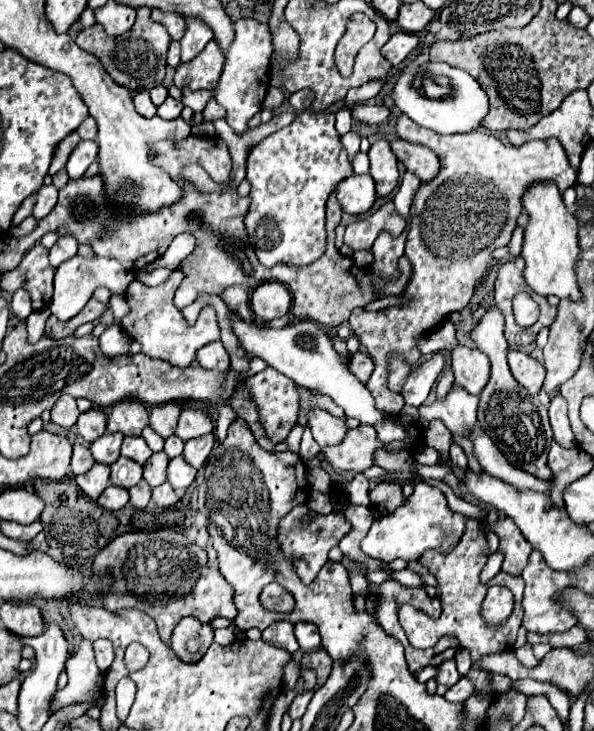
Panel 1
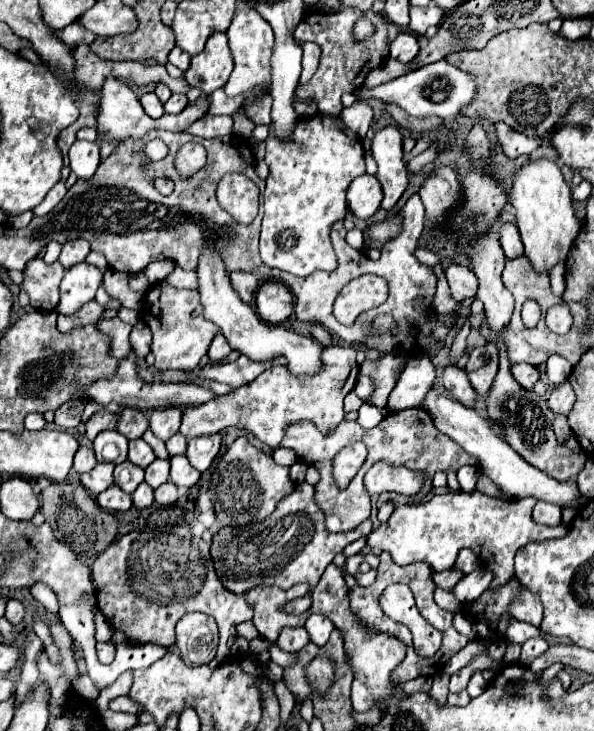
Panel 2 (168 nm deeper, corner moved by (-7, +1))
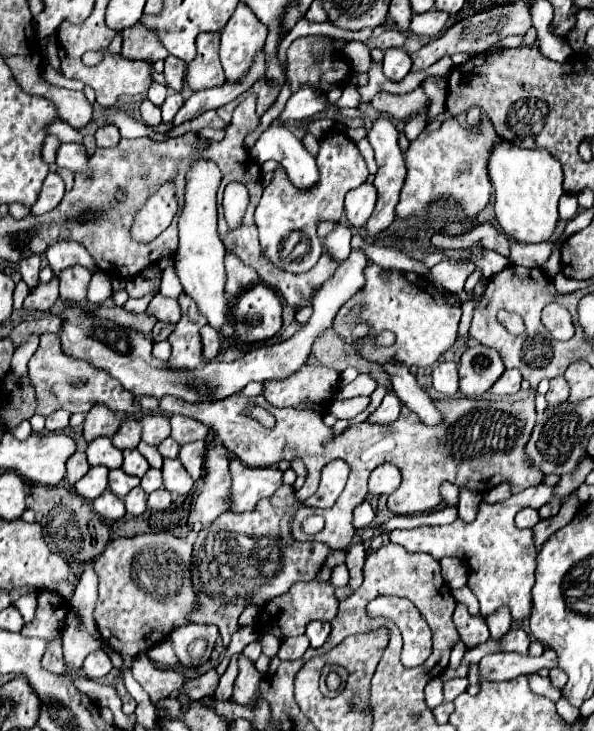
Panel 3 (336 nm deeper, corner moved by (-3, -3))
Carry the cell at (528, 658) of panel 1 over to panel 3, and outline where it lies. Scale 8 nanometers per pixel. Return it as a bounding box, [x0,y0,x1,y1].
[478,647,558,681]

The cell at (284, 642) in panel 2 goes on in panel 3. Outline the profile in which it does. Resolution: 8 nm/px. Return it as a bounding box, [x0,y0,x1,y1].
[278,635,308,661]

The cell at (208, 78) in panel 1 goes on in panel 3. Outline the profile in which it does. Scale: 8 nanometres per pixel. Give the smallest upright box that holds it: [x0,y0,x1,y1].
[186,33,226,91]

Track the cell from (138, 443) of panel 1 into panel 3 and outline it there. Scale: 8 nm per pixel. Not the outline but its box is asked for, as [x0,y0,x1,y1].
[122,449,150,477]

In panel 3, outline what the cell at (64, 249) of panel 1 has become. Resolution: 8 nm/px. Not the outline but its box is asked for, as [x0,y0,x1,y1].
[46,239,98,273]

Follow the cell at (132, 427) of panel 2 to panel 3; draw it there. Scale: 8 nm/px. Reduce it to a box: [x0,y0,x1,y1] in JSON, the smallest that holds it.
[112,419,140,449]

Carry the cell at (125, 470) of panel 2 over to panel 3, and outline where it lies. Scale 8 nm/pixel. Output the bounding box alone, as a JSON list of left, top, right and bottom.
[108,469,140,499]

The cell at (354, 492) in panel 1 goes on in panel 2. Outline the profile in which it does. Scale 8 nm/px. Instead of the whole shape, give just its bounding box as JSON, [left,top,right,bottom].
[364,463,424,497]

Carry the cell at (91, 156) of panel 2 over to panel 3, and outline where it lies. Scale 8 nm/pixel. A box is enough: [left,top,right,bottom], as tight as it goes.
[56,143,88,173]

